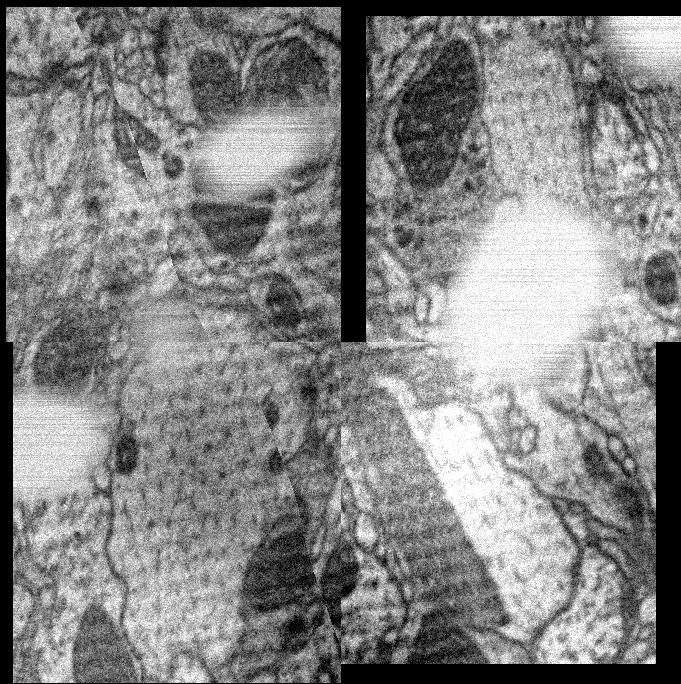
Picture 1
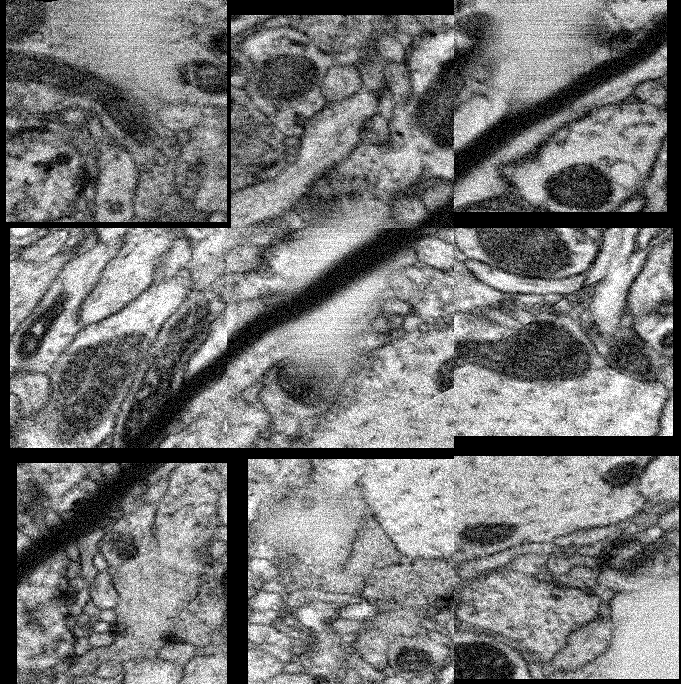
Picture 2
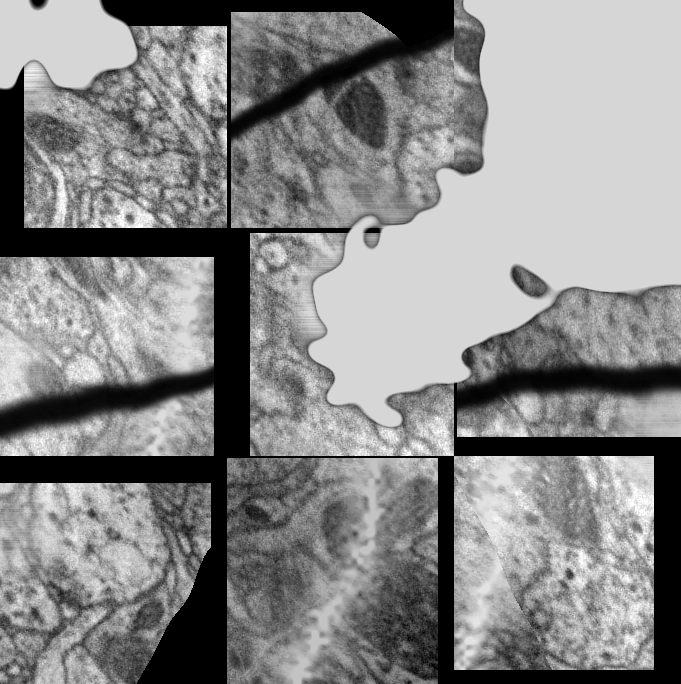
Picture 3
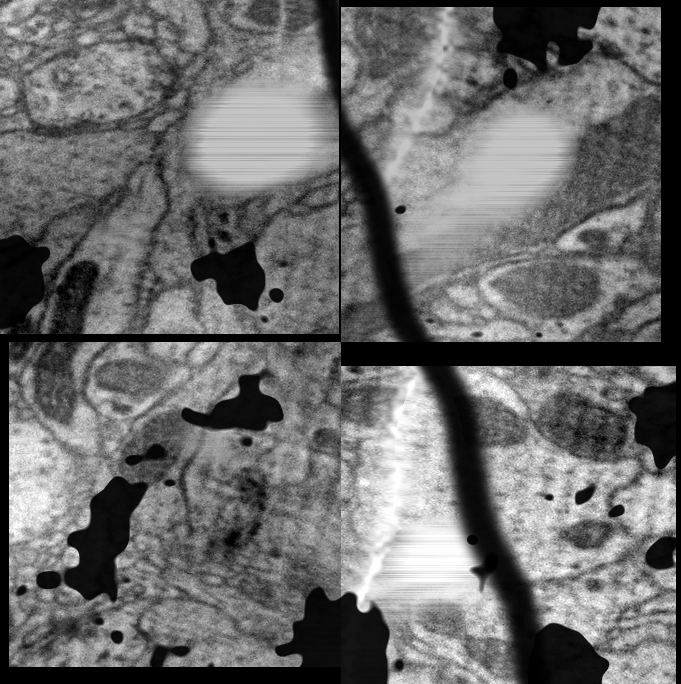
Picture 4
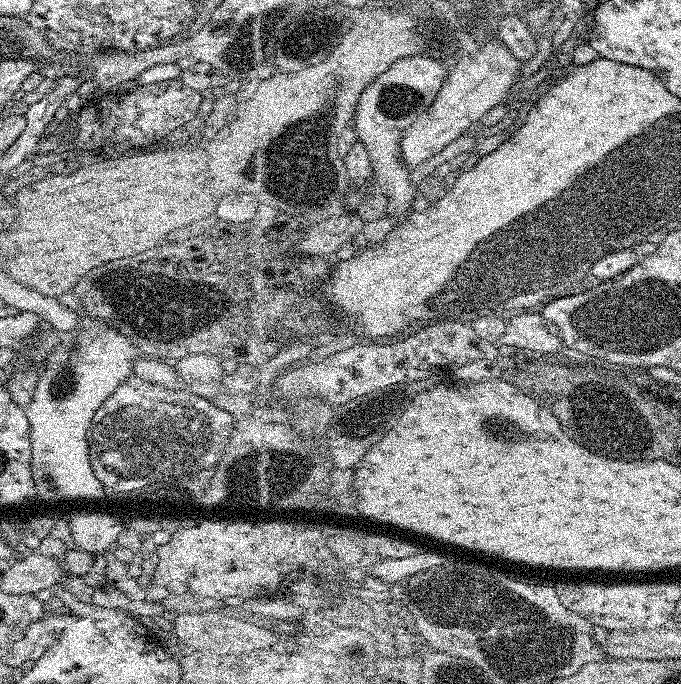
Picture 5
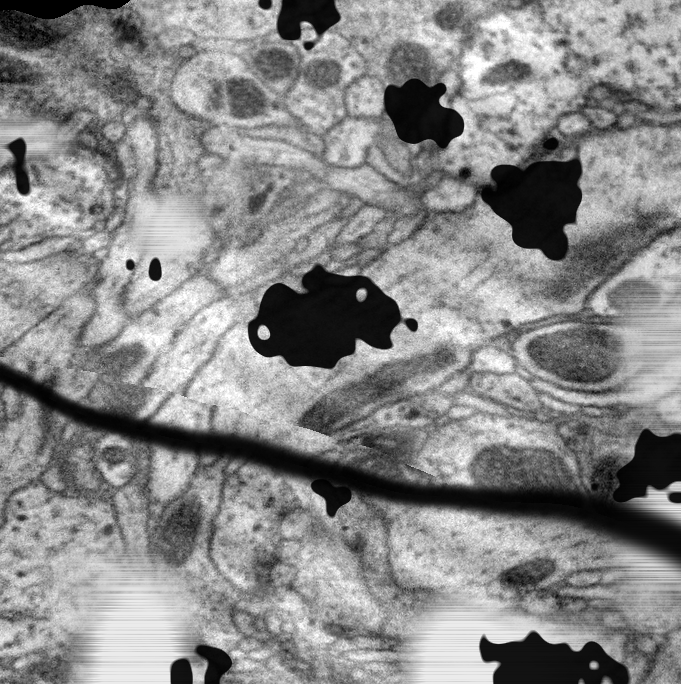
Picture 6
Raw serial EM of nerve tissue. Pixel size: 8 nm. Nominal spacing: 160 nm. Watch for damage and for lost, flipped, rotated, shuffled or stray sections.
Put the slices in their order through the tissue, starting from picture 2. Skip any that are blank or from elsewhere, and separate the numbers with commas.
2, 6, 4, 5, 1, 3

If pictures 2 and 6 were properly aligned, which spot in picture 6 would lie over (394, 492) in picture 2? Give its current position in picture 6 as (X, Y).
(409, 538)

